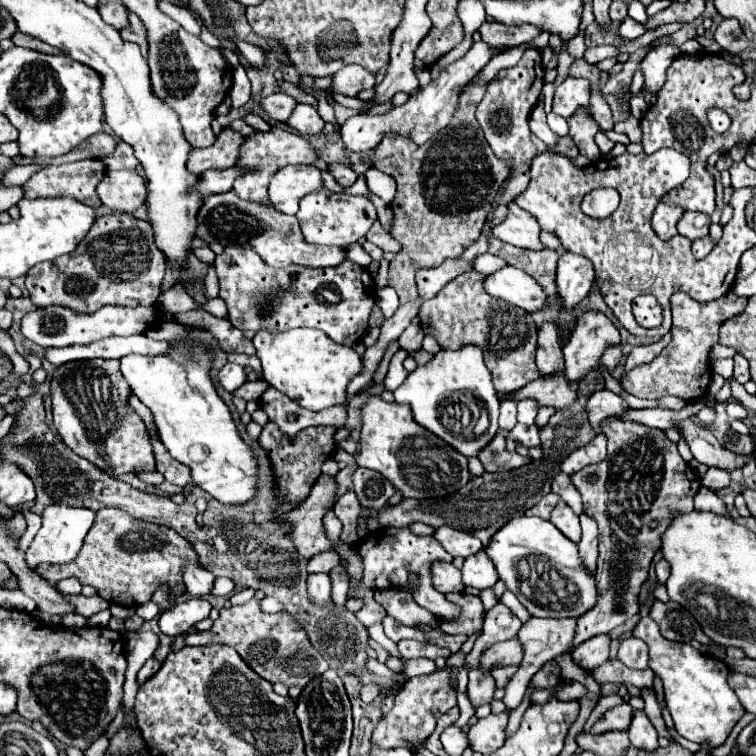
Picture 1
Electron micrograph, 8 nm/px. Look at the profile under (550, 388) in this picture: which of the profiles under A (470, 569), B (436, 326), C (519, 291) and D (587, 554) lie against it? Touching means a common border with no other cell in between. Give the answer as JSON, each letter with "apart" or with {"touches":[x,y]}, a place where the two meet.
{"A":"apart","B":{"touches":[523,386]},"C":"apart","D":"apart"}

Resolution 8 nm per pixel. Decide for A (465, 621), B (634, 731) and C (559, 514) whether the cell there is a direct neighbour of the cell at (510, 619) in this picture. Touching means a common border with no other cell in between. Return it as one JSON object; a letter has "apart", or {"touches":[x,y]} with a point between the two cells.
{"A":{"touches":[483,622]},"B":"apart","C":"apart"}

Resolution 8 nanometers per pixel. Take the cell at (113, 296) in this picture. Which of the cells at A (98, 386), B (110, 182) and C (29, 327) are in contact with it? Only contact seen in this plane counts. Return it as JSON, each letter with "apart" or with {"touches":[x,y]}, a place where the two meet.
{"A":"apart","B":{"touches":[121,213]},"C":{"touches":[97,308]}}

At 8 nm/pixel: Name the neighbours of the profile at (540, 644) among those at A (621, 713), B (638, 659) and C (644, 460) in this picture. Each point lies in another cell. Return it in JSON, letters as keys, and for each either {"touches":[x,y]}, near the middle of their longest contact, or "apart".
{"A":"apart","B":"apart","C":{"touches":[574,633]}}

